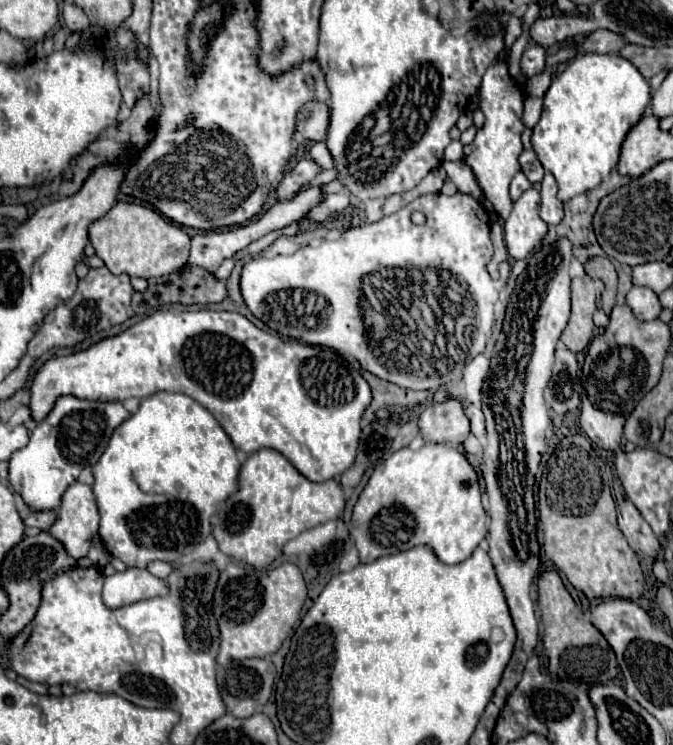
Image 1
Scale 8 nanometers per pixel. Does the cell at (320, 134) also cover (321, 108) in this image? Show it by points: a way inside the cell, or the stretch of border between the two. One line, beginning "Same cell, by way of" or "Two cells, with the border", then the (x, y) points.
Same cell, by way of (320, 121)

